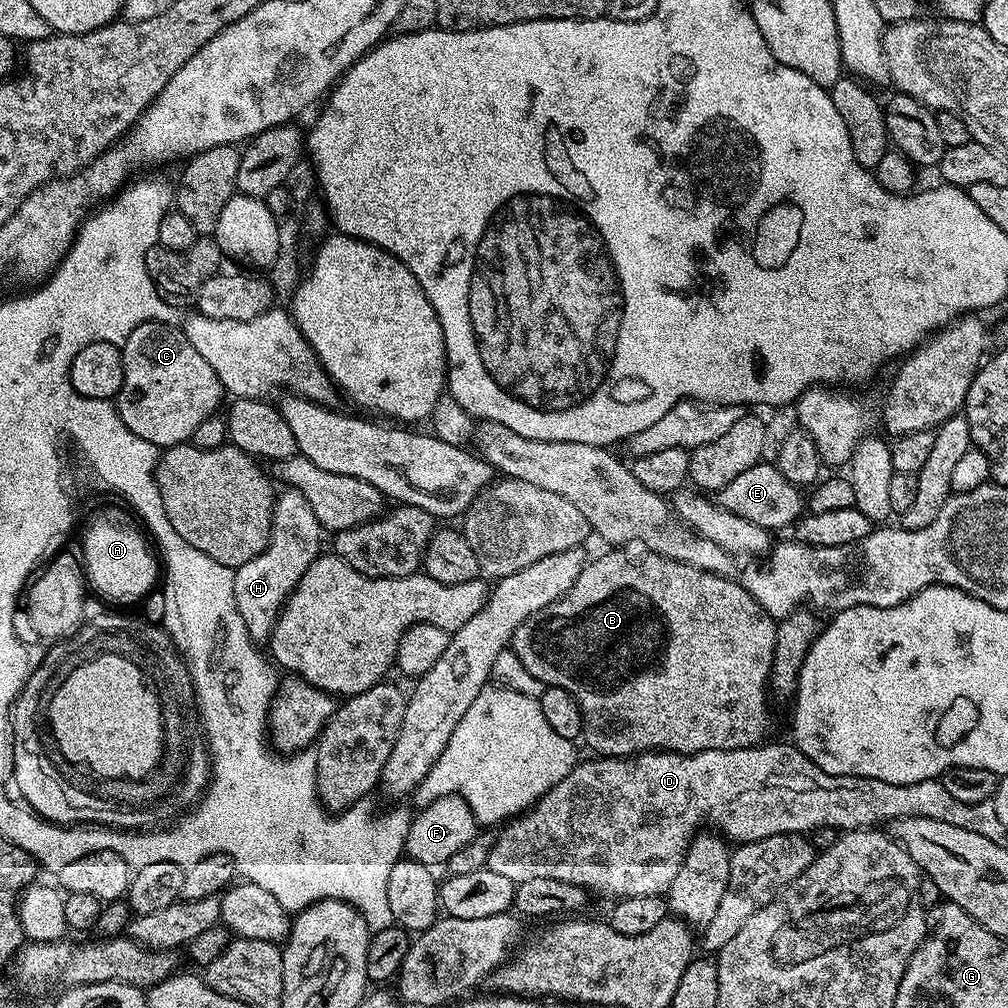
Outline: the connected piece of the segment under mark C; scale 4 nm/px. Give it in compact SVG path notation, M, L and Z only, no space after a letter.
M146 320L132 330L130 338L122 345L122 386L114 398L116 413L122 418L126 430L134 430L138 438L146 438L157 450L173 448L175 444L191 441L194 430L206 422L206 418L221 411L220 399L226 393L214 374L214 366L206 363L206 358L190 346L179 327L171 328L168 322Z

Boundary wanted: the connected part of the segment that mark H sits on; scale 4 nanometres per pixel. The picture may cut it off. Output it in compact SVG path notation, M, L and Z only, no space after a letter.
M285 487L283 491L277 495L272 511L272 533L266 550L234 571L234 602L253 642L264 642L271 636L285 600L298 586L302 574L306 574L306 570L310 570L312 563L322 554L322 529L318 518L314 518L310 502L306 502L298 490Z

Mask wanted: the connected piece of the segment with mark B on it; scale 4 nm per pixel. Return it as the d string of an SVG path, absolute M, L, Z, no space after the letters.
M608 550L605 556L600 556L597 560L589 559L585 563L582 574L578 574L578 578L574 582L574 586L564 596L560 596L550 606L546 606L542 610L538 610L530 618L526 618L526 622L522 622L522 626L516 628L515 634L512 636L510 651L518 654L518 658L522 658L522 666L526 666L526 670L530 670L530 674L534 674L534 678L538 678L549 688L561 688L570 694L574 694L574 698L578 702L578 706L582 710L582 722L584 723L584 730L582 733L582 740L585 740L590 747L593 748L597 757L603 758L606 756L618 756L627 758L635 756L641 752L680 752L685 756L686 754L694 754L702 750L738 750L739 748L750 748L759 745L765 739L764 731L768 728L768 700L770 701L770 681L772 679L772 663L774 662L774 640L776 638L777 621L772 617L766 615L762 610L762 606L757 600L745 590L743 584L739 579L733 578L731 575L721 574L718 572L707 572L700 570L694 566L690 566L686 562L678 562L671 560L665 556L660 556L656 552L647 550L640 550L637 556L631 556L628 550Z

